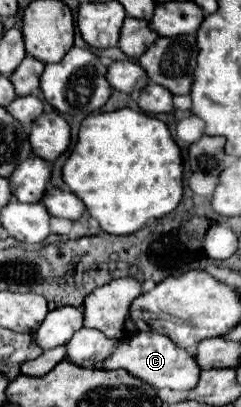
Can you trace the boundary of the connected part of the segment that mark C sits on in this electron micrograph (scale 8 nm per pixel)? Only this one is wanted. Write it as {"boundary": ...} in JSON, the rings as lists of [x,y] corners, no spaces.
{"boundary":[[[134,333],[120,341],[112,355],[102,363],[102,369],[126,369],[130,375],[150,383],[156,389],[168,387],[174,391],[190,391],[198,383],[200,367],[192,353],[174,345],[166,335],[160,333]]]}

